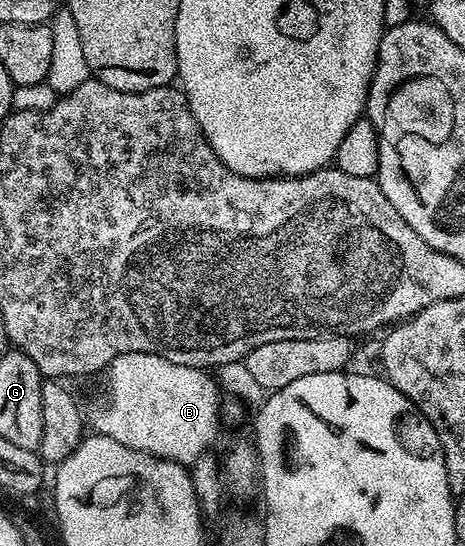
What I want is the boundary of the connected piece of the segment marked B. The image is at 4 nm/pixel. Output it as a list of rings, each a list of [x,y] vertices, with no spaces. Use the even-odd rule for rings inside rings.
[[[127,352],[109,363],[104,378],[105,399],[87,414],[88,425],[96,433],[107,434],[127,448],[135,448],[139,452],[153,454],[157,458],[178,462],[186,468],[191,467],[205,450],[214,445],[212,442],[217,438],[218,412],[223,394],[217,385],[216,377],[208,369],[171,364],[171,360],[163,360],[163,356],[147,352]]]

